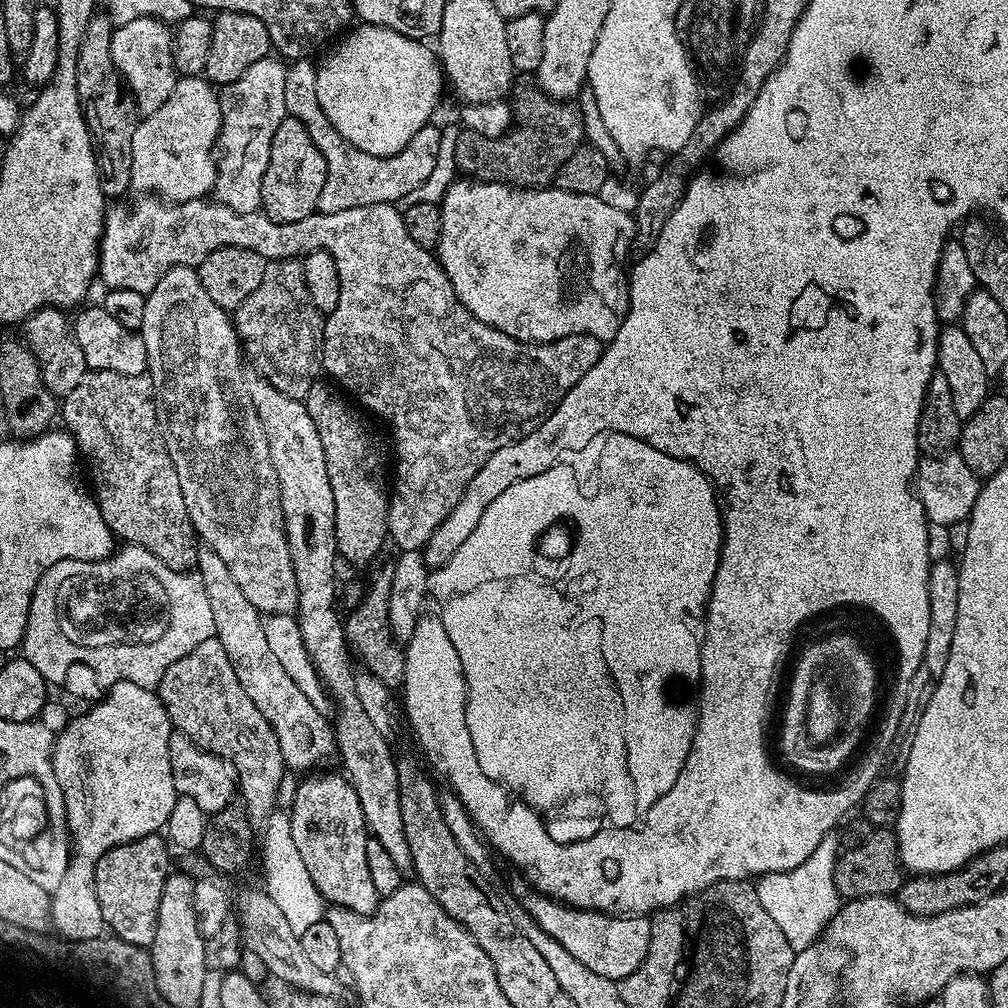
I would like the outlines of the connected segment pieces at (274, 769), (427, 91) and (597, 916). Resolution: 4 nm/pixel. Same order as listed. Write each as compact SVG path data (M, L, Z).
M213 638L202 642L194 646L190 654L178 658L178 662L174 662L174 666L170 666L170 670L166 670L166 674L162 676L162 682L158 685L158 695L166 706L175 731L186 734L200 748L207 748L216 756L223 756L235 766L238 792L249 809L272 810L277 807L276 795L280 792L280 783L284 780L284 772L286 773L278 734L270 726L270 722L266 722L262 710L254 706L250 694L242 690L242 682L238 682L238 674L234 674L234 666L226 654L226 646L222 646L220 640Z
M361 23L359 27L353 27L339 41L341 44L337 48L329 47L323 53L324 61L319 61L316 69L318 106L322 106L326 118L330 118L330 126L334 126L350 146L358 146L358 150L366 154L393 156L433 119L444 86L446 88L446 75L437 53L433 49L431 52L425 41L373 24Z
M528 890L525 894L524 908L532 915L529 916L531 923L550 934L550 938L562 942L562 946L566 946L578 962L594 970L594 974L602 974L602 978L617 982L624 980L642 966L646 950L650 950L652 920L647 915L621 916L610 912L591 912L588 908L572 908L535 890Z

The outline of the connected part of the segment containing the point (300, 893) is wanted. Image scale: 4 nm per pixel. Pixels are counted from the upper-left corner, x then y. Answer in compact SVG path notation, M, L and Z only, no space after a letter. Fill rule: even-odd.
M276 810L268 820L268 833L263 833L264 864L268 867L268 884L266 891L274 902L278 902L282 914L297 930L314 926L314 922L325 919L326 901L320 891L314 886L314 878L310 878L310 870L306 870L306 862L302 862L302 853L294 842L292 817L287 811Z

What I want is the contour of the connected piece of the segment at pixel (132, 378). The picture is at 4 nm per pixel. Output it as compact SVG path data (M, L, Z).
M91 369L78 385L74 386L74 390L63 397L60 418L75 438L77 451L88 458L96 502L113 535L117 539L122 538L121 541L125 543L143 546L168 569L191 571L197 565L200 540L190 522L178 472L166 446L151 375L126 375Z

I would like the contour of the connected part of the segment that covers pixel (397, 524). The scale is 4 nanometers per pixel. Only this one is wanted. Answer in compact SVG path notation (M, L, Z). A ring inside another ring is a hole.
M140 198L140 201L132 209L128 209L124 202L113 204L116 205L113 208L111 205L104 217L104 236L100 240L98 276L101 281L104 279L103 287L105 289L138 290L147 294L154 290L154 286L158 286L160 279L174 266L186 266L187 268L198 266L206 257L214 254L214 250L226 246L249 248L262 254L267 261L303 258L309 252L318 250L326 250L330 254L330 258L334 258L334 266L338 266L340 293L338 294L338 306L334 306L334 310L327 313L324 322L322 368L327 375L329 372L333 376L331 379L349 397L356 396L355 403L357 405L360 403L362 407L369 408L374 415L381 416L388 423L389 430L392 431L392 444L396 447L396 476L394 472L394 479L390 484L388 536L391 543L393 540L397 544L397 549L400 552L420 552L434 534L434 530L438 530L438 526L442 526L442 522L448 517L450 510L454 510L454 506L458 506L466 486L472 481L474 474L478 474L478 470L482 470L486 458L490 458L490 454L502 450L502 446L520 440L533 426L541 424L558 407L562 398L566 398L568 391L580 381L582 374L586 374L586 370L590 370L590 366L594 366L594 362L598 362L602 351L601 341L594 339L593 336L567 336L552 340L548 344L534 344L510 338L506 334L502 334L502 330L491 328L486 322L474 318L474 314L470 314L470 310L466 310L466 306L462 306L458 294L454 294L454 286L448 275L444 273L439 259L429 249L418 246L418 242L414 242L414 238L410 238L410 234L406 234L404 213L396 204L354 206L354 210L338 210L337 212L317 210L306 218L298 218L298 222L274 222L269 216L265 216L263 211L238 214L238 210L230 210L230 206L217 204L212 198L179 202L161 202L156 198Z

